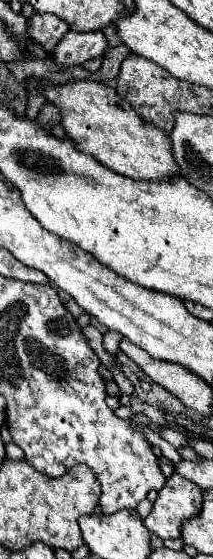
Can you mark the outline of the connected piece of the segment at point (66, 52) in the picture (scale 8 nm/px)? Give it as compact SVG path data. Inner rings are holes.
M70 31L54 49L54 59L60 65L82 65L92 57L102 57L108 47L108 39L102 31Z

